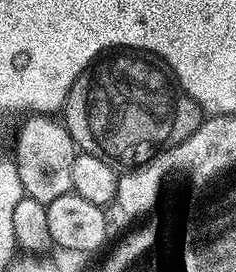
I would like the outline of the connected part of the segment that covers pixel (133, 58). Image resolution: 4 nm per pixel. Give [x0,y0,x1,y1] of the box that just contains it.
[60,50,204,166]

